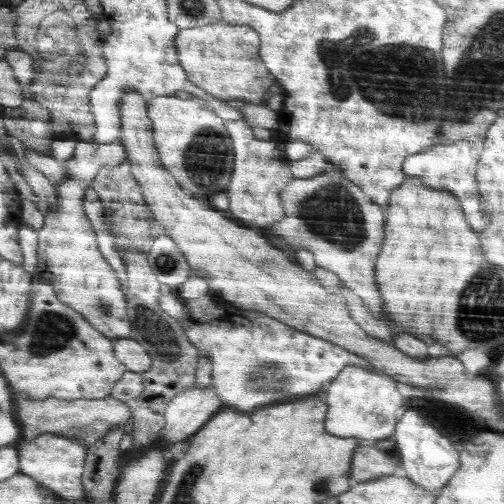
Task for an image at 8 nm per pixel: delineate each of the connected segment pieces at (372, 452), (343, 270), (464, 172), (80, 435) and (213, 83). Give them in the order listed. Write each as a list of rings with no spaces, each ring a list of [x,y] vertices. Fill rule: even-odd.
[[[358,439],[358,448],[349,467],[349,476],[353,483],[392,476],[401,471],[398,460],[394,460],[388,453],[378,450],[368,442]]]
[[[338,170],[310,178],[296,178],[280,191],[284,219],[269,226],[270,232],[280,236],[286,244],[310,250],[315,262],[340,277],[342,284],[356,292],[374,316],[382,314],[382,296],[378,282],[374,282],[374,262],[384,240],[384,218],[380,205],[374,204],[357,185]]]
[[[452,142],[450,146],[434,145],[430,149],[412,155],[414,158],[410,158],[410,162],[406,162],[406,174],[422,178],[422,182],[428,188],[452,194],[458,200],[458,204],[464,212],[464,218],[466,218],[466,222],[470,222],[472,230],[482,230],[484,222],[482,222],[482,212],[478,210],[480,196],[476,190],[476,174],[474,174],[476,172],[474,166],[476,166],[480,154],[474,146],[476,144],[468,144],[468,142]]]
[[[16,393],[16,404],[25,439],[32,442],[44,434],[60,433],[72,439],[80,439],[82,443],[91,447],[108,436],[112,430],[126,426],[134,415],[133,406],[113,396],[101,400],[50,398],[46,401],[38,401],[23,398],[20,393]]]
[[[224,21],[181,29],[177,40],[180,62],[196,86],[216,98],[243,100],[250,105],[264,105],[264,96],[276,80],[261,58],[260,46],[260,35],[253,27]]]

